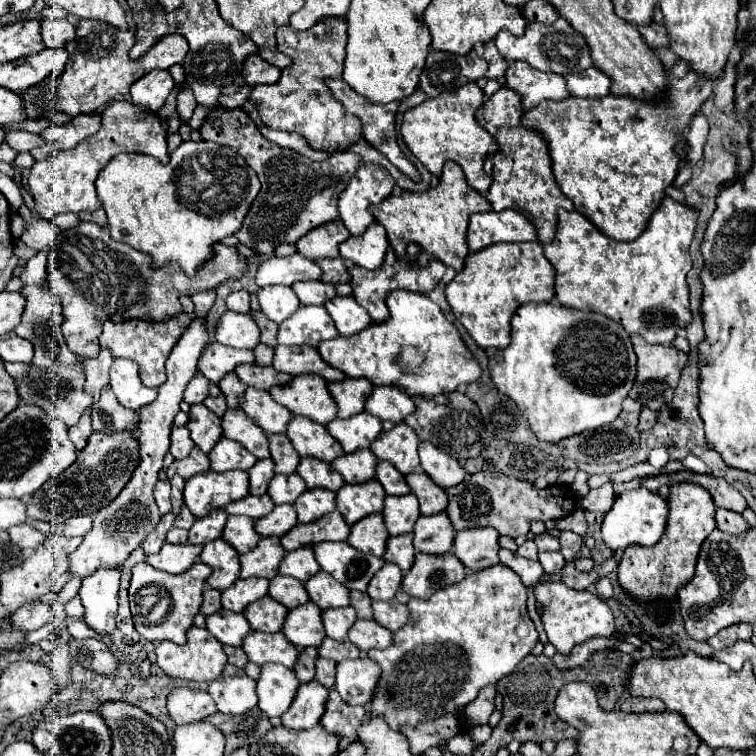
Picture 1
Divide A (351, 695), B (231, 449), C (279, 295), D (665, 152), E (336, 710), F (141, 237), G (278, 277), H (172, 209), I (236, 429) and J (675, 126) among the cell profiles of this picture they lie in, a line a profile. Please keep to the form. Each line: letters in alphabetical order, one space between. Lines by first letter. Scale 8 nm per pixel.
A
B
C
D J
E
F H
G
I

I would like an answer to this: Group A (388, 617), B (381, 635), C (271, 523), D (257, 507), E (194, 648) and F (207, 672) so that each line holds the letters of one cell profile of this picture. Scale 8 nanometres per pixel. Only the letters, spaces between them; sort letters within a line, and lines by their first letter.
A
B
C
D
E F

